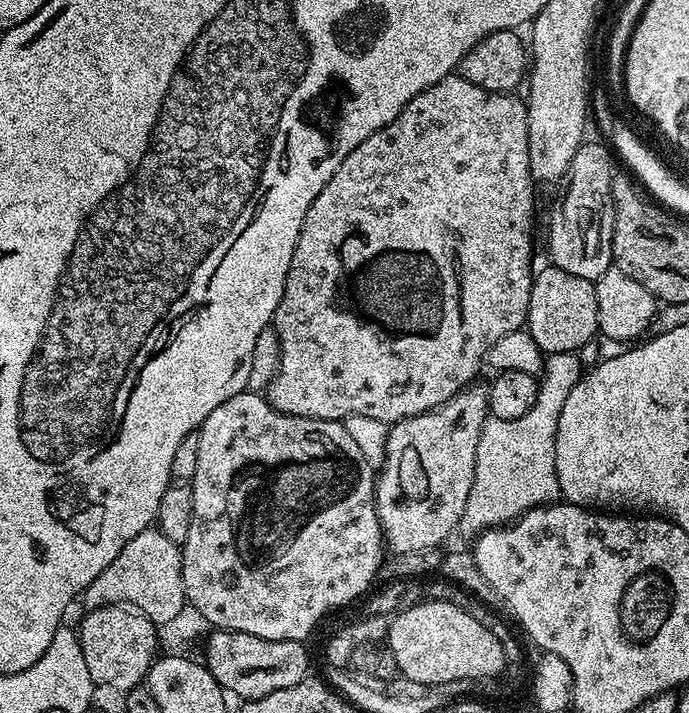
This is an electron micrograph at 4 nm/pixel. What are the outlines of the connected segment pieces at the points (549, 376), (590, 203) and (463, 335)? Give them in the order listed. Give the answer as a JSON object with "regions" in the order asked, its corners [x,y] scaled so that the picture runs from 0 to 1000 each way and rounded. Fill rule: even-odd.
{"regions":[[[[833,494],[800,495],[782,529],[784,546],[775,569],[769,569],[758,586],[710,586],[700,597],[694,637],[688,642],[688,682],[682,682],[682,698],[676,698],[676,715],[671,715],[666,750],[689,755],[707,741],[742,735],[759,718],[814,700],[804,620],[810,609],[810,581],[816,581],[827,547],[845,526],[842,502]]],[[[881,201],[843,202],[824,234],[821,257],[817,259],[819,276],[814,278],[813,288],[801,303],[801,316],[795,320],[800,369],[821,379],[821,384],[835,384],[839,390],[861,396],[890,374],[888,335],[894,296],[888,276],[888,222],[891,224],[891,213]]],[[[657,104],[595,137],[572,171],[537,188],[531,199],[514,205],[514,210],[502,216],[491,238],[485,238],[479,255],[467,261],[462,278],[456,278],[444,295],[421,379],[415,384],[415,401],[409,407],[403,435],[395,443],[393,459],[401,460],[401,471],[406,475],[406,506],[389,539],[386,560],[403,576],[422,583],[495,592],[507,583],[530,583],[549,586],[549,592],[565,597],[572,596],[591,583],[623,578],[659,558],[659,553],[695,529],[691,526],[697,515],[704,515],[711,485],[717,485],[717,480],[723,480],[723,474],[734,467],[752,466],[762,459],[775,386],[772,313],[778,309],[779,259],[769,238],[766,149],[752,136],[736,129],[707,129],[675,107]]]]}

